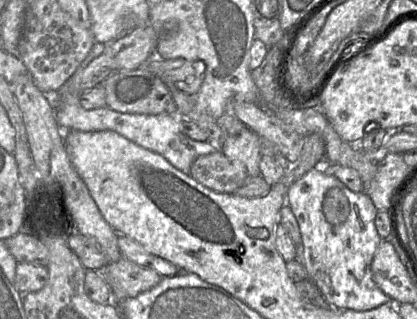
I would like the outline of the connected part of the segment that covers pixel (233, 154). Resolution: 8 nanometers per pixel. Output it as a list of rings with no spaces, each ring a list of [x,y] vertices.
[[[249,128],[238,134],[225,134],[220,150],[226,158],[239,164],[249,177],[261,176],[259,161],[262,155],[262,139]]]

